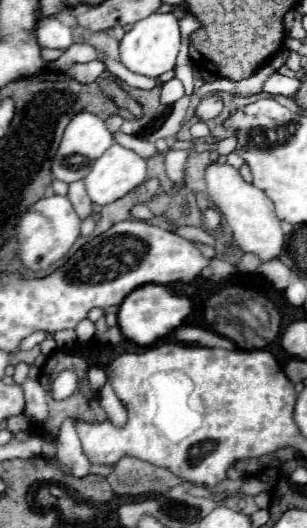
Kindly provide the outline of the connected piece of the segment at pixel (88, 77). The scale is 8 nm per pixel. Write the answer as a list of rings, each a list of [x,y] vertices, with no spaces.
[[[90,61],[90,63],[76,63],[76,65],[70,65],[66,69],[66,75],[80,81],[80,83],[92,83],[96,81],[102,73],[106,71],[106,63],[104,61]]]

